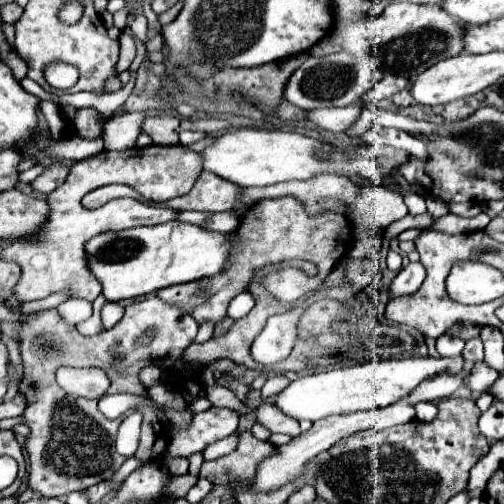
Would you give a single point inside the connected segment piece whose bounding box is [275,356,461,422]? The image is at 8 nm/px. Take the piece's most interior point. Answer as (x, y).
(344, 389)

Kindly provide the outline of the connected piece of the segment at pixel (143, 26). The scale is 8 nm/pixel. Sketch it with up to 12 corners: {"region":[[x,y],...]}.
{"region":[[136,15],[130,25],[133,34],[147,42],[148,21]]}

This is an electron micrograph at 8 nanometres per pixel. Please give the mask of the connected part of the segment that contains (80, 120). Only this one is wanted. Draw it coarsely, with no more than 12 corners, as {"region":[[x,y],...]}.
{"region":[[77,110],[73,126],[81,138],[99,138],[97,110]]}

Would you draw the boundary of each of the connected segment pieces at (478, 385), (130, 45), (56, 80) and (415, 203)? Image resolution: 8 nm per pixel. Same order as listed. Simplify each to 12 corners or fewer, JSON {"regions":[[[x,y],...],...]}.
{"regions":[[[487,364],[465,380],[473,392],[485,392],[497,378]],[[121,32],[121,54],[117,72],[129,70],[135,58],[135,42],[127,32]],[[49,62],[45,80],[57,90],[75,86],[73,64]],[[405,194],[405,204],[413,216],[427,214],[425,198]]]}

